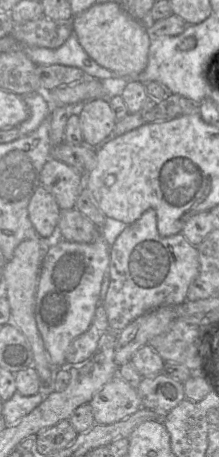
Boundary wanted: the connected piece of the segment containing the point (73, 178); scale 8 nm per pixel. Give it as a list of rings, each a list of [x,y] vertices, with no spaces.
[[[50,158],[41,171],[41,185],[53,194],[62,211],[68,210],[75,208],[84,176],[72,166]]]

